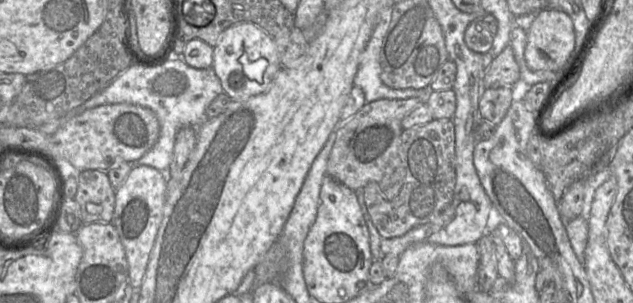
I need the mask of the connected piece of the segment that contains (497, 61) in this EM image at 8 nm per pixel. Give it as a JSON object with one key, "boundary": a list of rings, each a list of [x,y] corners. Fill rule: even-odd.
{"boundary":[[[511,45],[496,56],[486,69],[482,84],[484,89],[513,86],[520,80],[520,69]]]}

